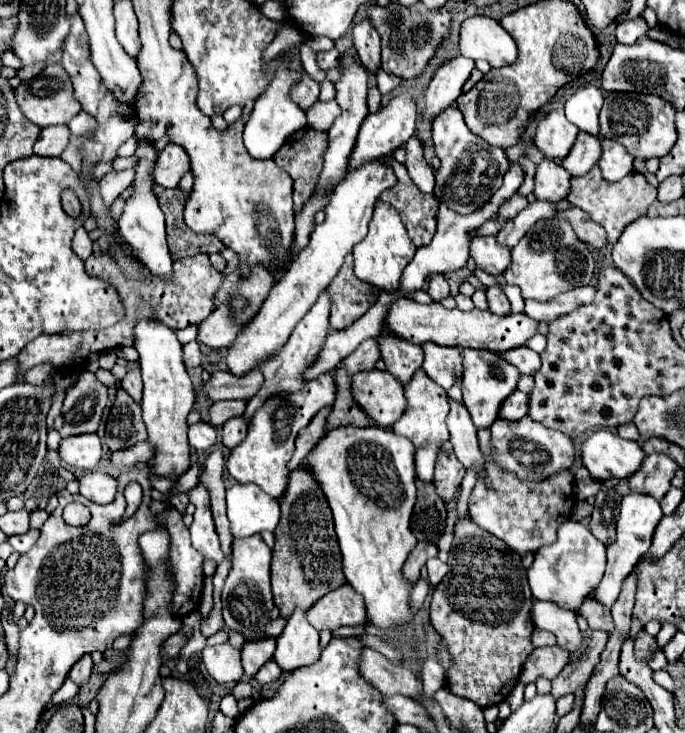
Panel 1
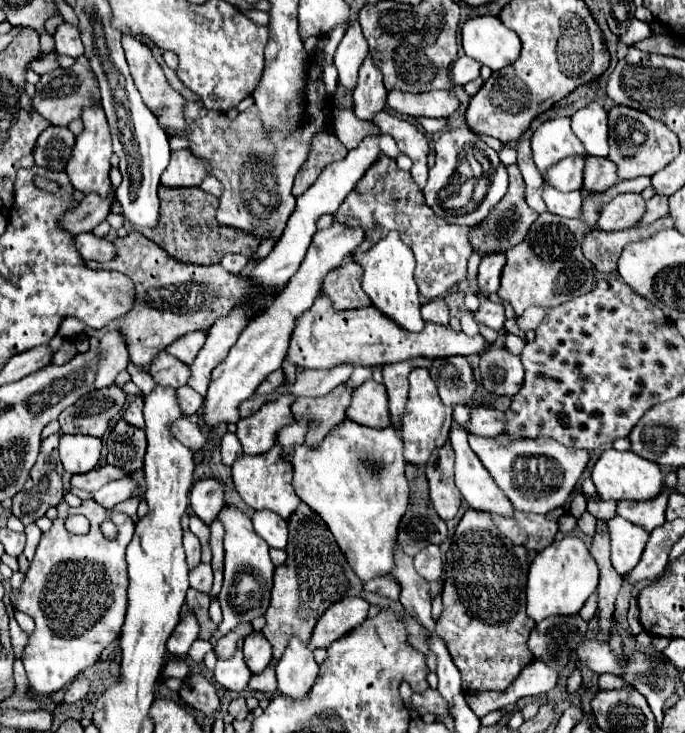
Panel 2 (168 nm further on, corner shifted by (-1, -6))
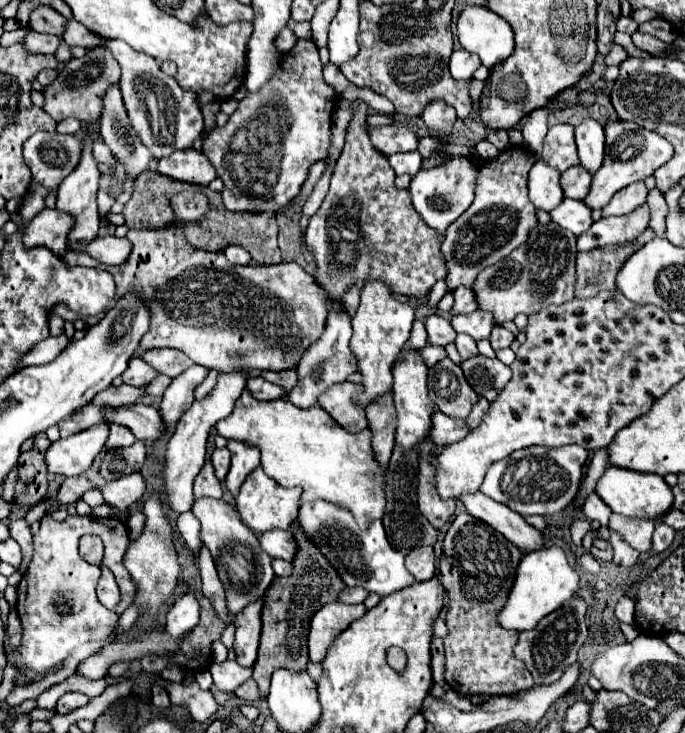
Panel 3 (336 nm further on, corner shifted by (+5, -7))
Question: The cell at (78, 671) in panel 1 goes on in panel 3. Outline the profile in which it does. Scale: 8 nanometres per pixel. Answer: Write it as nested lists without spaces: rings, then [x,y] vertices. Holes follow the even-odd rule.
[[[68,692],[68,694],[64,694],[64,696],[58,700],[56,710],[58,710],[58,714],[68,714],[68,712],[80,708],[80,706],[86,706],[88,702],[90,702],[88,696],[80,694],[80,692]]]

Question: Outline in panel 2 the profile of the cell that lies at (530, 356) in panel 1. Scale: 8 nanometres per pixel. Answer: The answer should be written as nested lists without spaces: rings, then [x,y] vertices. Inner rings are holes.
[[[494,347],[492,351],[486,351],[480,357],[480,369],[484,387],[488,387],[488,391],[496,391],[498,395],[516,395],[524,383],[524,367],[520,355],[510,353],[506,347]]]

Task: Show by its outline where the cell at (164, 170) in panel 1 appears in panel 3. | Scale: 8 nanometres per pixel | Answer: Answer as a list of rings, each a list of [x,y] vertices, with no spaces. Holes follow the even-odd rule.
[[[194,148],[174,152],[158,160],[156,170],[174,180],[182,180],[188,184],[198,184],[198,186],[208,186],[216,178],[216,170],[212,162]]]

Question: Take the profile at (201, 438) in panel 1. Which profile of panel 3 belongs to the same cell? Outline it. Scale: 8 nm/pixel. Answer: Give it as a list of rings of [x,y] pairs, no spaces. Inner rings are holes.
[[[130,404],[122,408],[104,408],[102,416],[108,424],[120,424],[126,426],[138,440],[144,440],[146,444],[164,440],[166,428],[162,426],[162,416],[156,408],[146,404]]]

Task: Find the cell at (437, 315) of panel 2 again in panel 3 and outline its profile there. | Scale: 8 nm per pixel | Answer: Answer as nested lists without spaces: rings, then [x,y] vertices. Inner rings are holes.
[[[432,314],[426,318],[426,330],[428,330],[428,342],[436,344],[436,346],[446,346],[450,342],[454,342],[456,332],[450,324],[450,320],[446,320],[444,316]]]

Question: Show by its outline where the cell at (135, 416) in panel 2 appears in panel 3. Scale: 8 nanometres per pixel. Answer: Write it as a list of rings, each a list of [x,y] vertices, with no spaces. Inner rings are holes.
[[[112,424],[110,426],[110,438],[106,442],[106,450],[126,448],[126,446],[132,446],[134,442],[136,442],[136,438],[134,438],[134,434],[128,428],[122,428],[118,424]]]

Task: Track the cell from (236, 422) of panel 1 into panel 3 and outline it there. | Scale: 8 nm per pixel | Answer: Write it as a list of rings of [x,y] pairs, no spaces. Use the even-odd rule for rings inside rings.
[[[216,448],[212,452],[210,460],[212,460],[214,468],[216,468],[216,476],[220,480],[224,480],[226,474],[228,474],[228,468],[230,468],[230,452],[228,452],[228,448]]]

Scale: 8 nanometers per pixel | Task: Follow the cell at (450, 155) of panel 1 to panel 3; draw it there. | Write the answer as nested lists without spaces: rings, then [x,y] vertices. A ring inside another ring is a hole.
[[[454,156],[444,166],[432,170],[420,170],[410,184],[410,196],[416,212],[424,220],[426,226],[434,228],[438,236],[446,232],[446,228],[472,204],[474,200],[474,180],[478,176],[478,168],[466,158]]]

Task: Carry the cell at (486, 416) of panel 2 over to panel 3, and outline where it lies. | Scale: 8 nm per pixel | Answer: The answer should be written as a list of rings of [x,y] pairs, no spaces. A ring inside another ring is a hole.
[[[436,410],[428,436],[436,446],[448,446],[452,442],[462,440],[466,436],[466,432],[468,432],[468,428],[466,428],[464,420],[454,420]]]

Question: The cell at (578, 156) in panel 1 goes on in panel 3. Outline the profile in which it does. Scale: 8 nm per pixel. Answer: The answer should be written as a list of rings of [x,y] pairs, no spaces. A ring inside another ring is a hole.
[[[542,160],[532,166],[528,174],[528,198],[536,210],[550,212],[564,200],[558,180],[560,172],[554,172],[554,168],[544,164]]]

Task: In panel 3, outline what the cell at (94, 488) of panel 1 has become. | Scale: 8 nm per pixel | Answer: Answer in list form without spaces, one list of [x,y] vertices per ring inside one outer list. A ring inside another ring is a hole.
[[[134,472],[130,476],[124,476],[120,480],[108,482],[102,488],[102,494],[108,504],[126,510],[130,504],[138,502],[146,494],[146,482],[140,472]]]

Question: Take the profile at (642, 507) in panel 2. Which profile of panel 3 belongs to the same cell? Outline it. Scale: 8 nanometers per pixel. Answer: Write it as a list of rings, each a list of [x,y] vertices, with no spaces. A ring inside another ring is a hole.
[[[612,514],[610,518],[610,530],[614,530],[626,544],[630,544],[638,552],[648,552],[652,548],[652,532],[654,522],[652,520],[630,520],[626,516]]]

